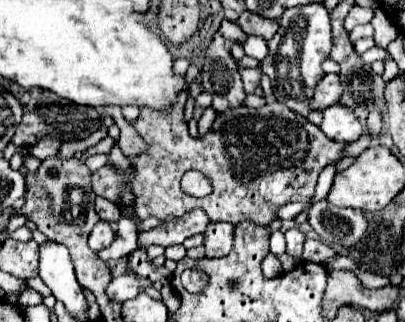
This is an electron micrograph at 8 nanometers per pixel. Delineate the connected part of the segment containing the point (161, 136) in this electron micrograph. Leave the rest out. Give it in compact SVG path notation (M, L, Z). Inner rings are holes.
M181 92L169 114L153 112L149 108L141 110L133 126L139 132L139 136L147 142L149 146L147 152L137 158L131 158L135 166L133 174L123 176L111 166L103 166L97 172L93 172L93 192L97 196L117 202L121 194L121 186L125 184L125 180L129 180L135 192L135 214L141 220L149 216L167 220L169 216L175 218L175 216L183 216L193 208L203 208L213 222L239 224L249 220L255 224L269 224L275 220L273 216L275 208L291 202L293 196L297 196L303 188L305 188L305 200L301 202L309 206L321 170L329 164L339 162L345 156L347 144L331 142L319 130L319 126L311 124L307 118L295 114L293 110L287 110L287 106L279 102L265 104L263 108L257 110L247 106L227 110L217 116L213 130L211 134L207 134L207 138L203 140L201 136L191 138L184 116L187 99L188 93ZM257 120L265 120L263 122L265 140L261 138L261 128L259 128L261 122ZM187 170L203 172L213 184L213 194L209 194L207 198L191 198L183 194L179 188L179 180Z

